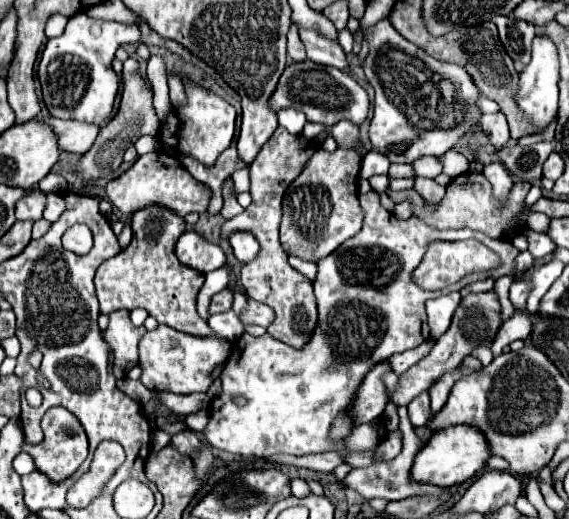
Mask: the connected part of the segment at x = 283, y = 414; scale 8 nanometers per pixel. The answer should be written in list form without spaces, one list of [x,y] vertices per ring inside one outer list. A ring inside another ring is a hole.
[[[372,190],[368,194],[360,196],[360,206],[364,212],[364,224],[362,230],[346,240],[338,250],[334,250],[330,256],[322,258],[316,262],[318,266],[318,276],[314,282],[314,292],[318,300],[318,326],[310,342],[302,350],[294,350],[288,344],[274,340],[270,334],[264,334],[260,338],[244,334],[238,338],[232,346],[230,358],[222,370],[222,398],[216,398],[210,404],[210,422],[204,428],[204,440],[212,448],[226,450],[244,458],[266,458],[272,454],[294,454],[294,456],[304,456],[304,454],[314,454],[314,452],[328,452],[328,450],[344,450],[344,444],[330,444],[328,434],[330,434],[330,424],[334,418],[352,402],[356,388],[360,386],[362,378],[368,374],[368,370],[390,358],[396,352],[406,352],[410,348],[420,346],[430,338],[430,330],[427,324],[425,304],[428,298],[438,298],[446,292],[454,292],[464,288],[466,284],[494,278],[498,280],[500,276],[514,274],[516,268],[516,256],[520,254],[518,248],[514,248],[508,240],[494,240],[486,238],[482,232],[474,232],[470,228],[462,230],[432,230],[418,218],[410,220],[398,220],[392,212],[384,210],[378,202],[378,194]],[[466,238],[476,238],[482,244],[486,244],[490,250],[494,250],[502,266],[492,272],[480,272],[478,276],[466,276],[454,286],[448,286],[442,292],[426,292],[418,288],[410,274],[412,270],[420,264],[422,256],[426,254],[426,248],[436,242],[436,240],[466,240]],[[234,396],[244,396],[248,400],[246,406],[238,408],[234,404]]]

